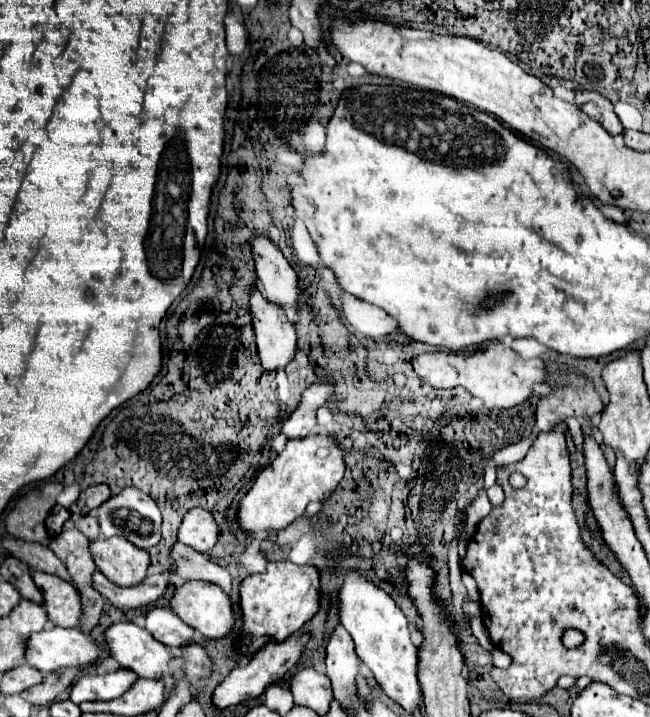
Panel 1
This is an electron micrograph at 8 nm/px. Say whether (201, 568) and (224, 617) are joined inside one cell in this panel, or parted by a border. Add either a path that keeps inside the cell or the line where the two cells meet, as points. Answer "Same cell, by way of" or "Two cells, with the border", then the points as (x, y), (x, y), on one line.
Two cells, with the border (179, 583), (182, 584), (186, 581), (191, 580), (202, 580), (205, 582), (212, 582), (214, 585), (220, 586), (229, 595)

